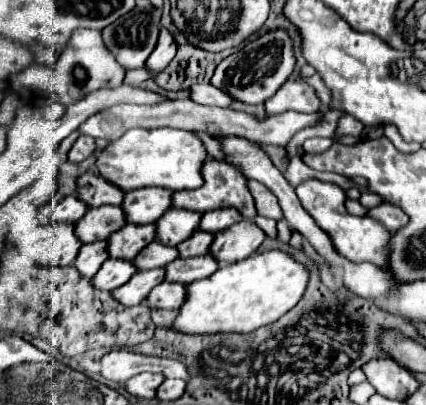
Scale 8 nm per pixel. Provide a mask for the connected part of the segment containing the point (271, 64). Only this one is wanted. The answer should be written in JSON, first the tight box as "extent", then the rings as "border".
{"extent":[212,28,296,104],"border":[[[274,28],[264,36],[258,36],[252,42],[248,42],[242,50],[230,54],[226,60],[222,60],[218,70],[214,72],[212,84],[226,90],[228,94],[234,94],[238,102],[262,104],[268,98],[272,98],[280,90],[280,86],[292,76],[294,66],[296,58],[290,34],[284,28]]]}

